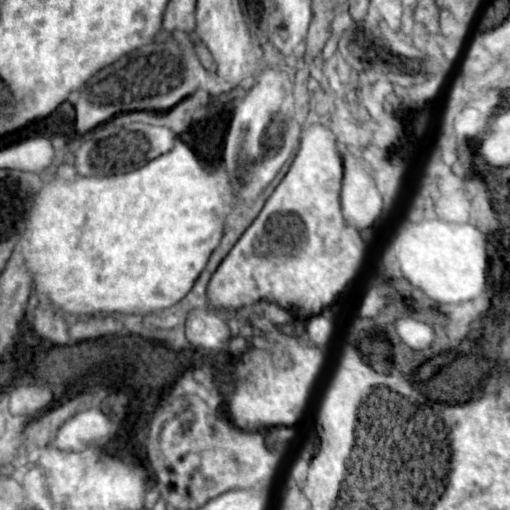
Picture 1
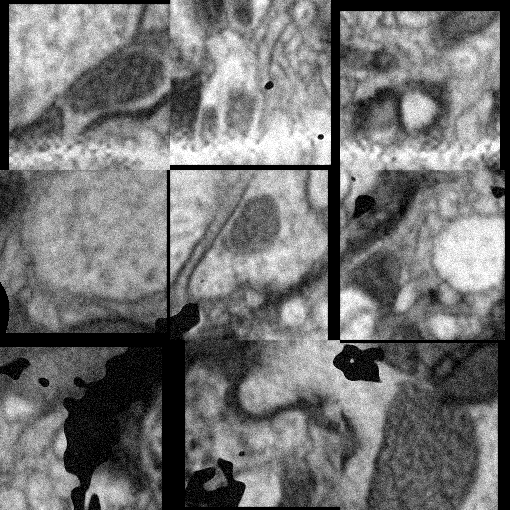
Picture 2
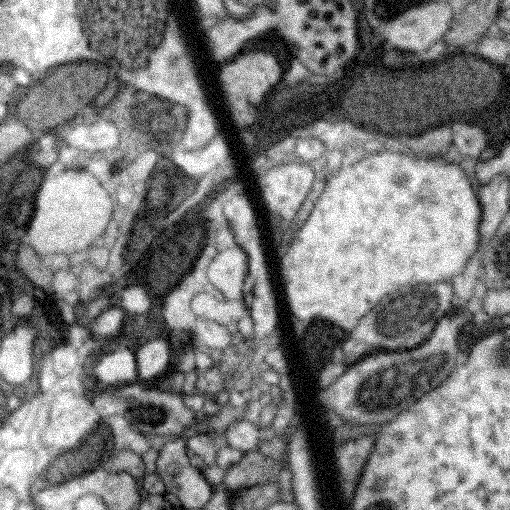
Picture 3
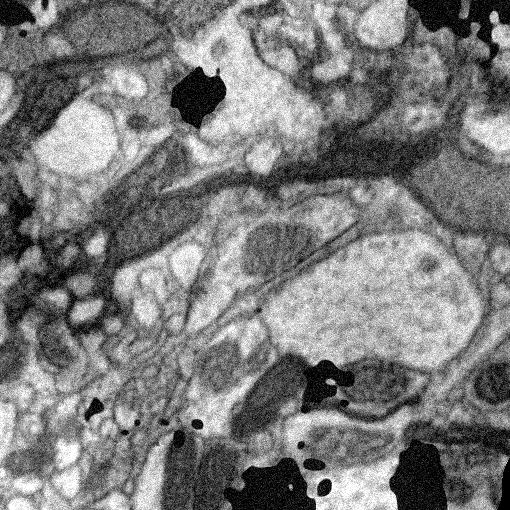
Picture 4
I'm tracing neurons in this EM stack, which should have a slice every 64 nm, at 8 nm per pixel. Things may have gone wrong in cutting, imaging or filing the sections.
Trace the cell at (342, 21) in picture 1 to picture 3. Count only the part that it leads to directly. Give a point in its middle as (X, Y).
(241, 435)

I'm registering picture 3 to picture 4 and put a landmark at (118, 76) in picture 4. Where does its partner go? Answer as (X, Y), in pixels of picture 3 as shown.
(83, 134)

